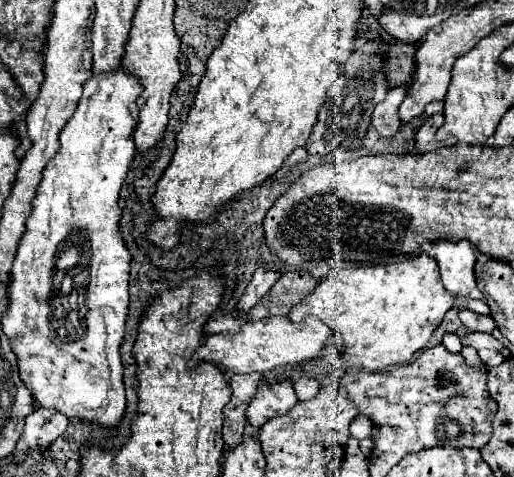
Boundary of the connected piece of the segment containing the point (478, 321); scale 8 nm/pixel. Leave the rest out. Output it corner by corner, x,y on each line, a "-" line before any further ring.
459,310
459,320
473,332
493,332
495,322
491,316
481,316
471,310

